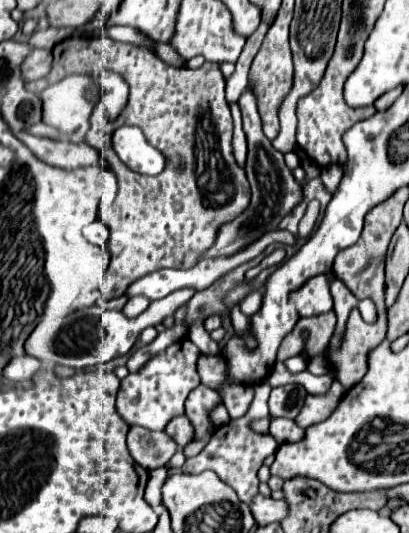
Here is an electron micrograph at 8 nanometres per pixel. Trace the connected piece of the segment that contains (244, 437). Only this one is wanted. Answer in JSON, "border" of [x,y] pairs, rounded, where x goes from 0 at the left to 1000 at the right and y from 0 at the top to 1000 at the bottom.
{"border":[[[641,717],[636,724],[621,724],[621,754],[611,762],[611,769],[601,773],[601,780],[582,784],[582,788],[562,788],[557,795],[548,799],[533,799],[509,833],[499,837],[499,844],[474,856],[474,859],[460,859],[445,874],[445,886],[455,889],[489,889],[499,882],[523,882],[553,908],[562,908],[582,934],[601,946],[616,946],[621,931],[631,927],[631,878],[645,871],[645,863],[675,848],[680,841],[680,829],[670,826],[665,814],[636,814],[626,807],[611,803],[611,795],[621,788],[636,788],[641,780],[655,780],[655,743],[660,743],[660,720],[655,717]]]}

